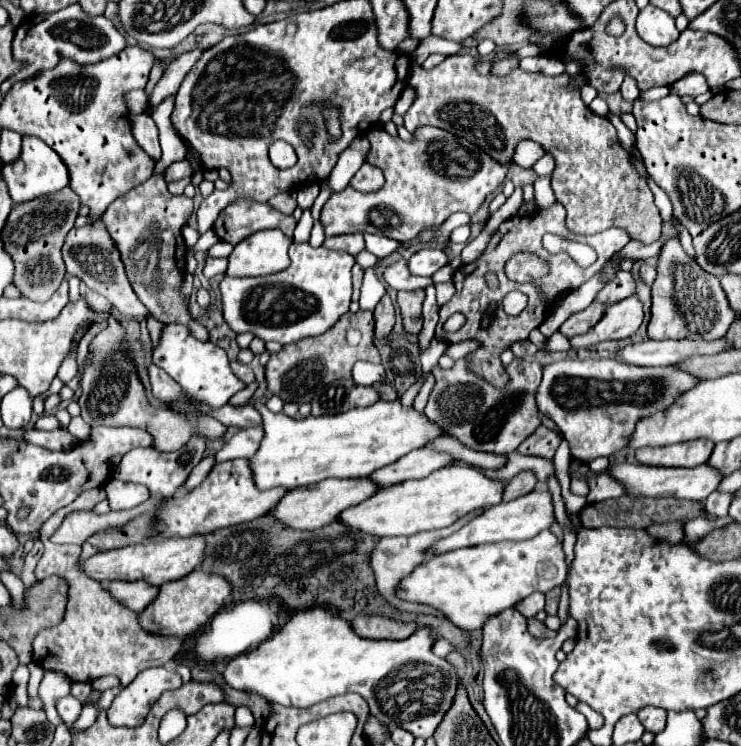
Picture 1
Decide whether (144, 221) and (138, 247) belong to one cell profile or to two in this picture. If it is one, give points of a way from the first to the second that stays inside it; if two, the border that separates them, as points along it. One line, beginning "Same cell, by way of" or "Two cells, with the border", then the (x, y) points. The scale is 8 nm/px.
Same cell, by way of (145, 246)

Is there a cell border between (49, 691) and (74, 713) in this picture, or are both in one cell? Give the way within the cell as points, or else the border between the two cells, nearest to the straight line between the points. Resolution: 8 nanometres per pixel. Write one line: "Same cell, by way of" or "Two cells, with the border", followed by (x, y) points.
Two cells, with the border (63, 722), (60, 715), (58, 715), (56, 703), (57, 700), (63, 699), (64, 697), (67, 697), (71, 694)

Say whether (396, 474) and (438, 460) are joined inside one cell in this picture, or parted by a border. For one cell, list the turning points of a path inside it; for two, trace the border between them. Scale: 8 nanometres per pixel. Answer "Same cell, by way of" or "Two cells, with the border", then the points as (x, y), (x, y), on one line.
Same cell, by way of (417, 470)

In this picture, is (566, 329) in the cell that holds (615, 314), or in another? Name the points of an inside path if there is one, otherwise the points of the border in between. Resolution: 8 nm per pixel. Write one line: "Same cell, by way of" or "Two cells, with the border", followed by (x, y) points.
Two cells, with the border (569, 338), (583, 335), (592, 329), (601, 319), (606, 307)

